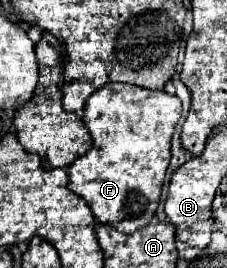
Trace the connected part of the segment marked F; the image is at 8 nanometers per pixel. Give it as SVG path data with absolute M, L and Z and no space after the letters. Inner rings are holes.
M104 85L86 101L82 121L92 135L92 149L68 167L68 187L86 199L98 223L110 225L120 233L134 233L152 221L170 163L170 139L180 113L182 105L176 95L154 93L136 85Z

